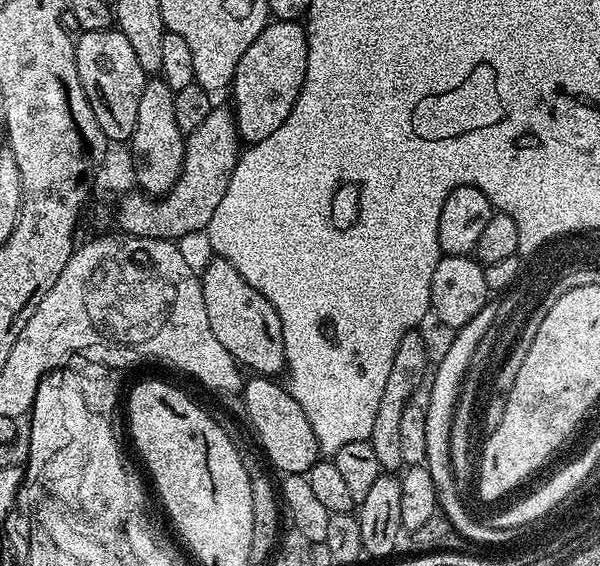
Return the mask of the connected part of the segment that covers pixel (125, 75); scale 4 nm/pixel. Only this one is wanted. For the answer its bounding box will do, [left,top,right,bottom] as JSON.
[75,27,146,142]

